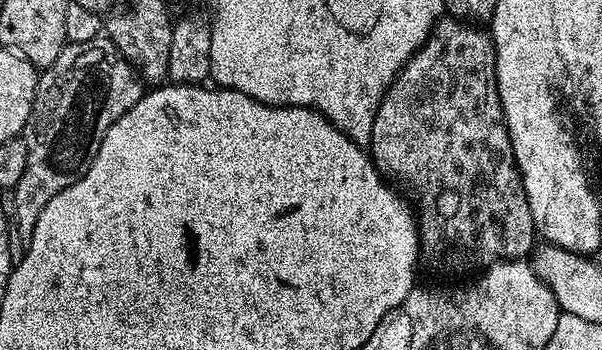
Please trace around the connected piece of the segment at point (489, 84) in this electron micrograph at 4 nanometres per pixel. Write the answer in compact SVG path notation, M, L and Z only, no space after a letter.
M452 17L438 19L429 36L425 38L424 45L405 62L403 69L393 78L393 82L386 89L385 96L381 98L381 104L375 113L375 125L371 125L371 141L367 150L373 164L386 180L392 181L394 184L402 183L417 198L415 218L417 220L419 259L424 266L426 263L437 275L461 275L464 271L477 273L484 268L494 267L497 263L503 263L506 259L524 260L535 247L535 242L533 243L535 228L531 217L531 205L527 205L527 193L523 189L523 181L517 168L513 146L509 140L509 126L505 123L503 105L499 101L497 58L495 57L493 36L486 28L484 31L481 27L484 26L474 25L463 19Z

